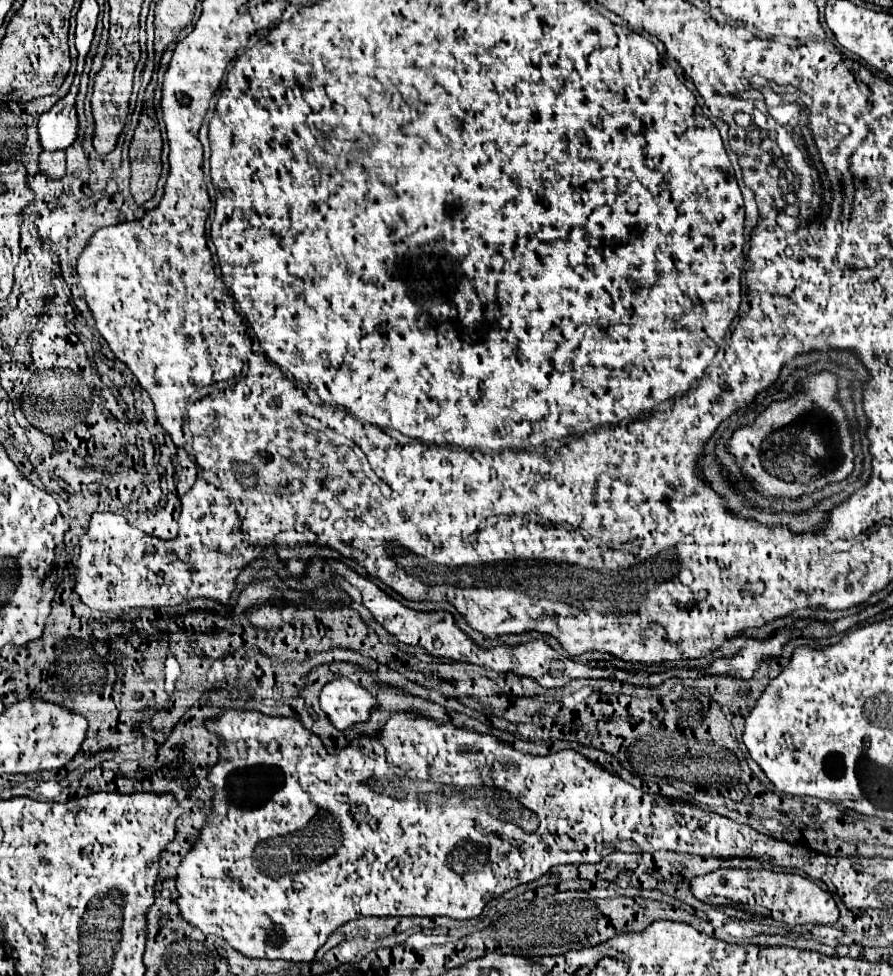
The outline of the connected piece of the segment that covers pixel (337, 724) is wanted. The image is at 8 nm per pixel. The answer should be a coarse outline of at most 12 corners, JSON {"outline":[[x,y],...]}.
{"outline":[[347,677],[329,681],[321,709],[337,731],[365,723],[377,697]]}

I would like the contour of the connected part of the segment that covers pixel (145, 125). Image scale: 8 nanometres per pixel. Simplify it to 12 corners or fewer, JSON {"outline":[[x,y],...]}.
{"outline":[[139,121],[129,147],[131,191],[155,195],[163,171],[157,121]]}

